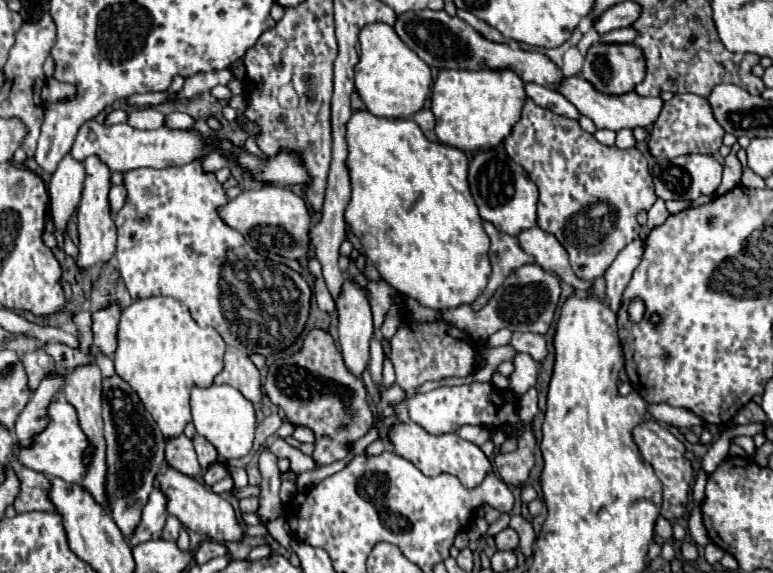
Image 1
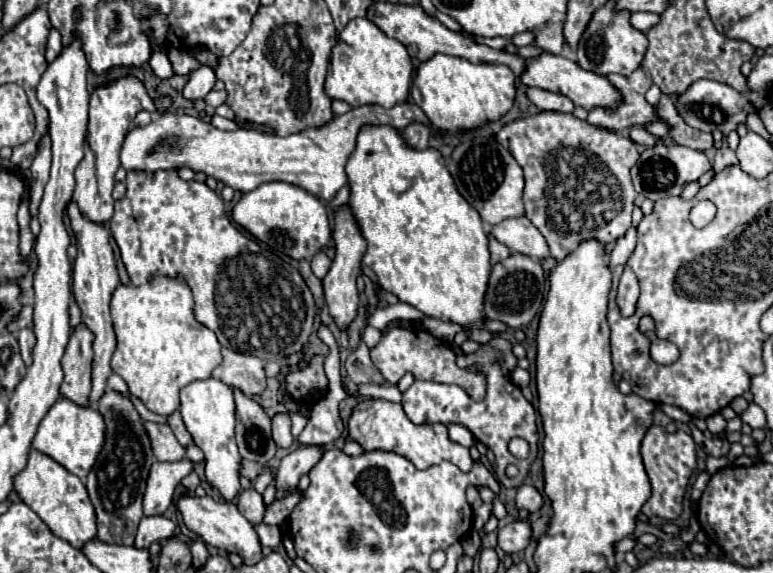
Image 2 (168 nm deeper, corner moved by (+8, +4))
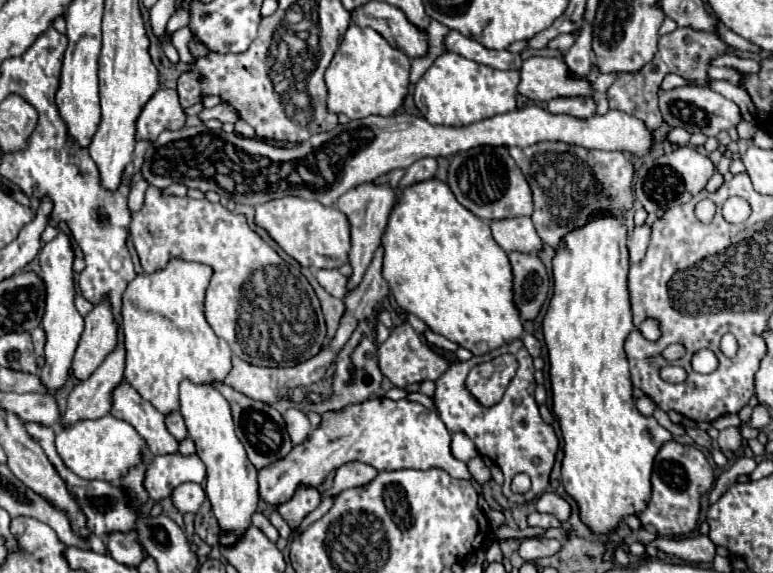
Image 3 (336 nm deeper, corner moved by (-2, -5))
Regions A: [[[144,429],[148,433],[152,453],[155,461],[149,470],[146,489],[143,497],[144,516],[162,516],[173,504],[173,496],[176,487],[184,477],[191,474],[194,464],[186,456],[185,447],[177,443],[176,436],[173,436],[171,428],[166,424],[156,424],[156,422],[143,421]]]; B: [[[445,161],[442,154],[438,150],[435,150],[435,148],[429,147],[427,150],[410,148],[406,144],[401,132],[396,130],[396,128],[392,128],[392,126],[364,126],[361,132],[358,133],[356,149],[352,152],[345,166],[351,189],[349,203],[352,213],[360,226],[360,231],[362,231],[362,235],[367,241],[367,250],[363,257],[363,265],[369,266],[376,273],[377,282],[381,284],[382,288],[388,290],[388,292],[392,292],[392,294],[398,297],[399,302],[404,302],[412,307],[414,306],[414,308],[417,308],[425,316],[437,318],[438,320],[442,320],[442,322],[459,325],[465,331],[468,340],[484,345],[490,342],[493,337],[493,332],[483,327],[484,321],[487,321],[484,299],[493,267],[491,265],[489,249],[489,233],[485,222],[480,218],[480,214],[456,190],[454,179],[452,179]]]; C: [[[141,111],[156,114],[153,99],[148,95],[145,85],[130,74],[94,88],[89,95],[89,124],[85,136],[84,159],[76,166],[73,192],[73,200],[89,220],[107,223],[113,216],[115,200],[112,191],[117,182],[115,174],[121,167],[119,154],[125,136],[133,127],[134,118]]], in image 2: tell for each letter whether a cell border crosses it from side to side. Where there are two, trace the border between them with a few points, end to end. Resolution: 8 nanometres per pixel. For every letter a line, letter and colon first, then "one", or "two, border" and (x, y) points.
A: two, border (186, 457), (175, 461), (155, 461)
B: one
C: one

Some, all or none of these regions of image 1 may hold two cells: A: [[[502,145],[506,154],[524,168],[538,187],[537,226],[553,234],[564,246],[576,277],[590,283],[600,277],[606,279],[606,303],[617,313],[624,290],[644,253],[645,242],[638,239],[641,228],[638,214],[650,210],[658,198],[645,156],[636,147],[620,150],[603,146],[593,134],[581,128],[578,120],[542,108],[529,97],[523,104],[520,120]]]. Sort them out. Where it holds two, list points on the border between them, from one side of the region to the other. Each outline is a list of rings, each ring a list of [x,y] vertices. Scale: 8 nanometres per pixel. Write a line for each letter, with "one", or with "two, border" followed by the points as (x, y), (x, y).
A: two, border (637, 239), (630, 241), (615, 256), (607, 266), (603, 276)

